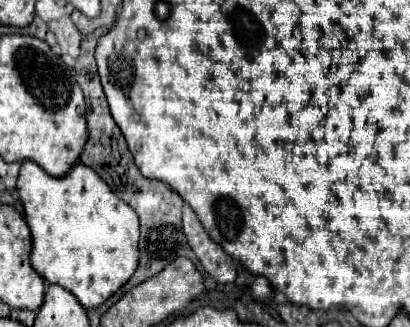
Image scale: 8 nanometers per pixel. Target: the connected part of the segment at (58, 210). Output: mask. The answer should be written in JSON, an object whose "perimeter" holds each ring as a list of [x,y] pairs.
{"perimeter":[[[24,161],[18,195],[32,231],[32,267],[48,281],[70,291],[84,309],[110,299],[138,267],[138,215],[122,203],[96,171],[74,165],[66,177],[50,177],[32,161]]]}

